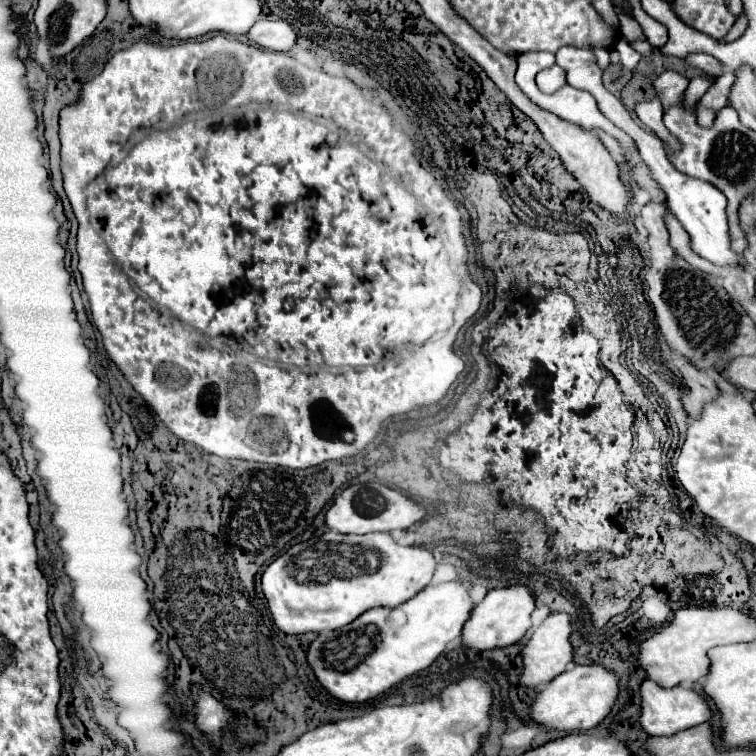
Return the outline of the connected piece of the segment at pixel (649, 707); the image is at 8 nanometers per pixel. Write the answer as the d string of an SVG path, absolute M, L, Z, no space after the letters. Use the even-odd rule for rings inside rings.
M646 680L642 684L642 716L640 724L642 730L646 730L650 736L672 736L678 730L686 730L692 726L698 726L702 722L710 722L714 716L714 710L708 702L708 698L700 692L694 692L690 688L672 686L662 688L654 680Z

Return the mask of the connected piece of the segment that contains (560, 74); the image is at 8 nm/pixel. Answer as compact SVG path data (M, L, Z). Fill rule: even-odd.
M560 66L546 68L546 70L542 70L542 72L536 74L536 84L538 84L538 88L540 88L544 94L552 94L552 92L556 92L562 84L566 84L564 70L562 70Z

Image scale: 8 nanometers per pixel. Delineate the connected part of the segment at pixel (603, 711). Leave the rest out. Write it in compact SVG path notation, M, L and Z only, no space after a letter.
M602 664L576 666L556 676L544 690L540 690L534 706L532 718L546 730L566 730L566 732L586 732L598 726L614 708L618 698L620 678Z

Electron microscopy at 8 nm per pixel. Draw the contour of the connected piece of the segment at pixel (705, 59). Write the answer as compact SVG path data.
M692 54L692 56L686 56L686 62L694 68L698 68L700 72L712 74L712 76L720 76L724 70L724 66L710 54Z

